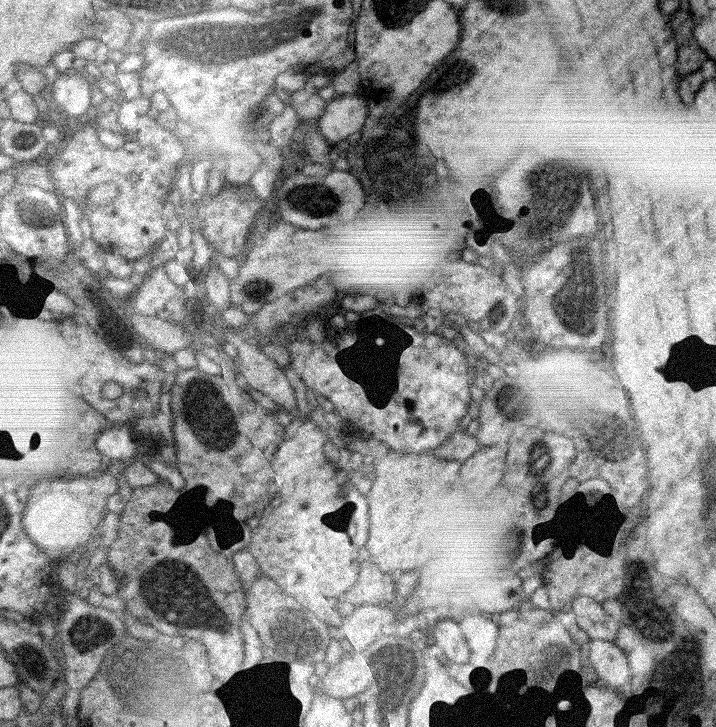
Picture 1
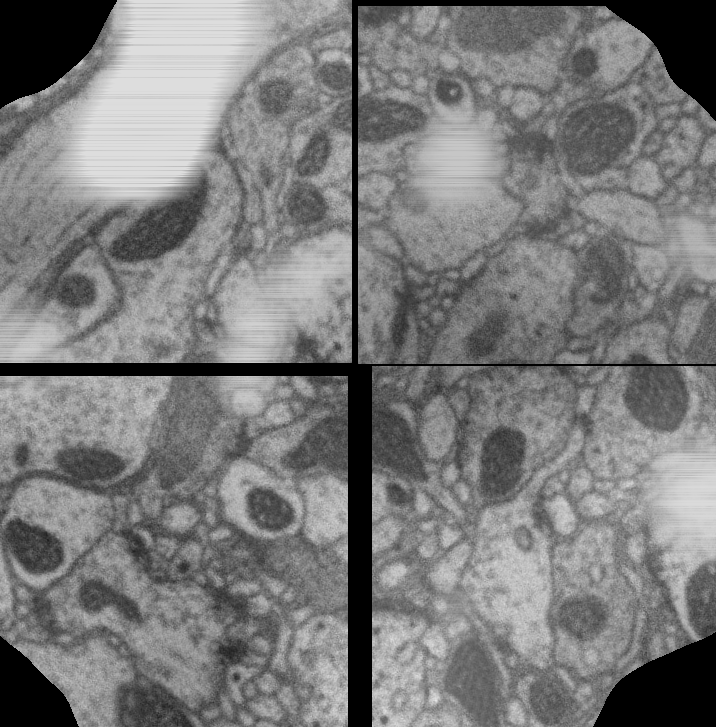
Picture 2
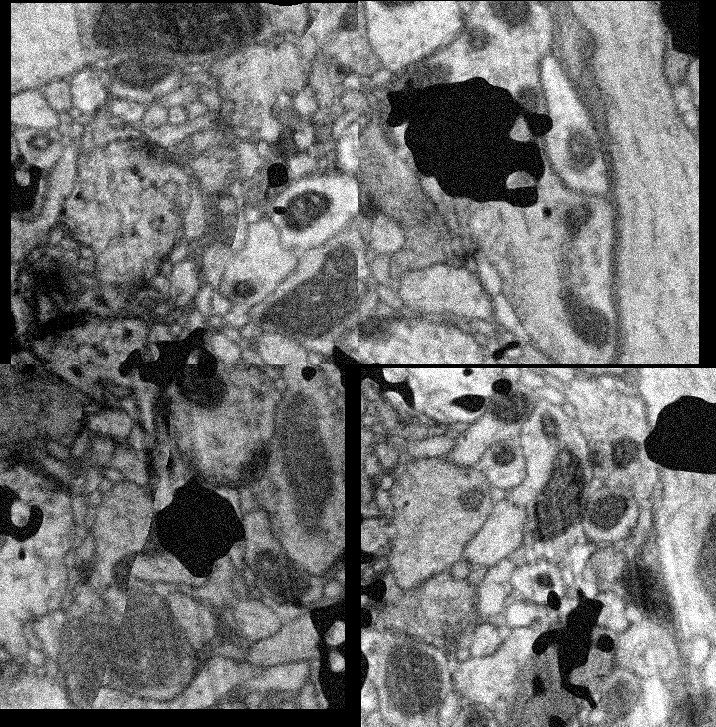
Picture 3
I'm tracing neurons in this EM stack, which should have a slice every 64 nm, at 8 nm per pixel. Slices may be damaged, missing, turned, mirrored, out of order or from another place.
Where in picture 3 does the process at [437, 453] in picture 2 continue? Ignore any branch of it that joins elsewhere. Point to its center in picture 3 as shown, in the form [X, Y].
[287, 359]

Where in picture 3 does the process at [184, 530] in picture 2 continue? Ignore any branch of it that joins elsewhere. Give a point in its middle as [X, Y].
[357, 146]

